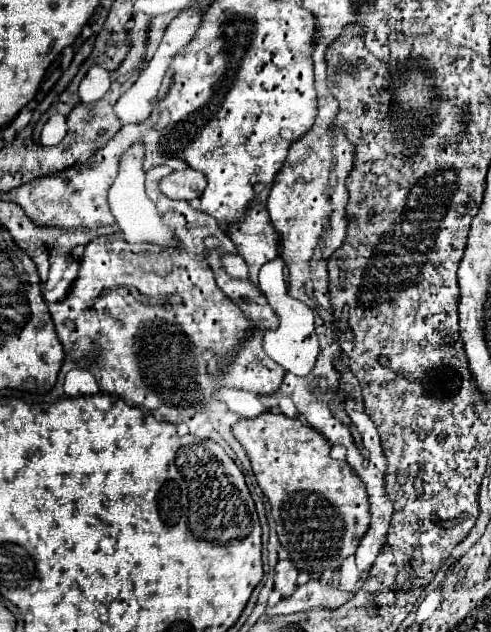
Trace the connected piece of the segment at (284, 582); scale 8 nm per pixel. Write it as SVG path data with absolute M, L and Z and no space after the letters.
M279 559L275 565L275 589L287 597L297 587L297 569L289 559Z

